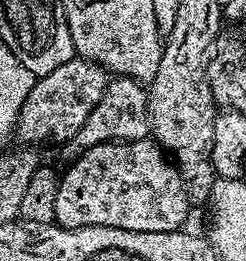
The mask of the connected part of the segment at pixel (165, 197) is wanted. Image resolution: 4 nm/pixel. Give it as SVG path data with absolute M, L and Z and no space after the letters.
M151 138L121 143L109 141L94 145L75 156L72 167L59 176L54 201L55 222L61 227L86 227L88 225L114 225L118 229L179 231L188 219L190 196L184 188L180 170L170 161L163 147Z

